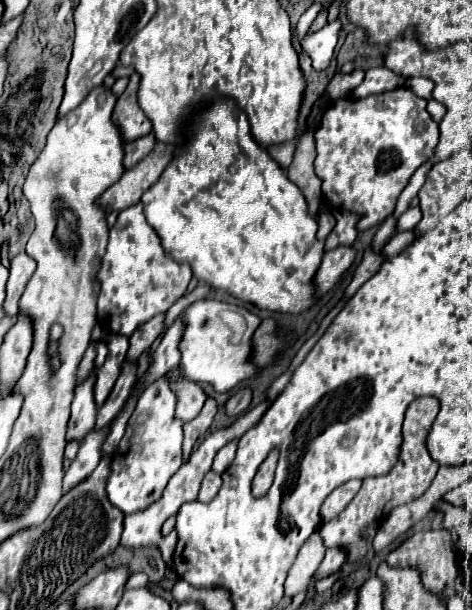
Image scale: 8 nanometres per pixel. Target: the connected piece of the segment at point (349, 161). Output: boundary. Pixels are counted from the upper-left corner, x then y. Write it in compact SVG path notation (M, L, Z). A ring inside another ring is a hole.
M399 87L395 91L369 95L365 99L337 99L325 109L321 123L315 129L315 175L321 179L323 197L331 207L341 207L361 217L357 225L359 231L381 223L393 213L397 197L407 187L411 175L435 153L439 143L439 125L431 119L425 107L425 99L419 99L407 87Z

